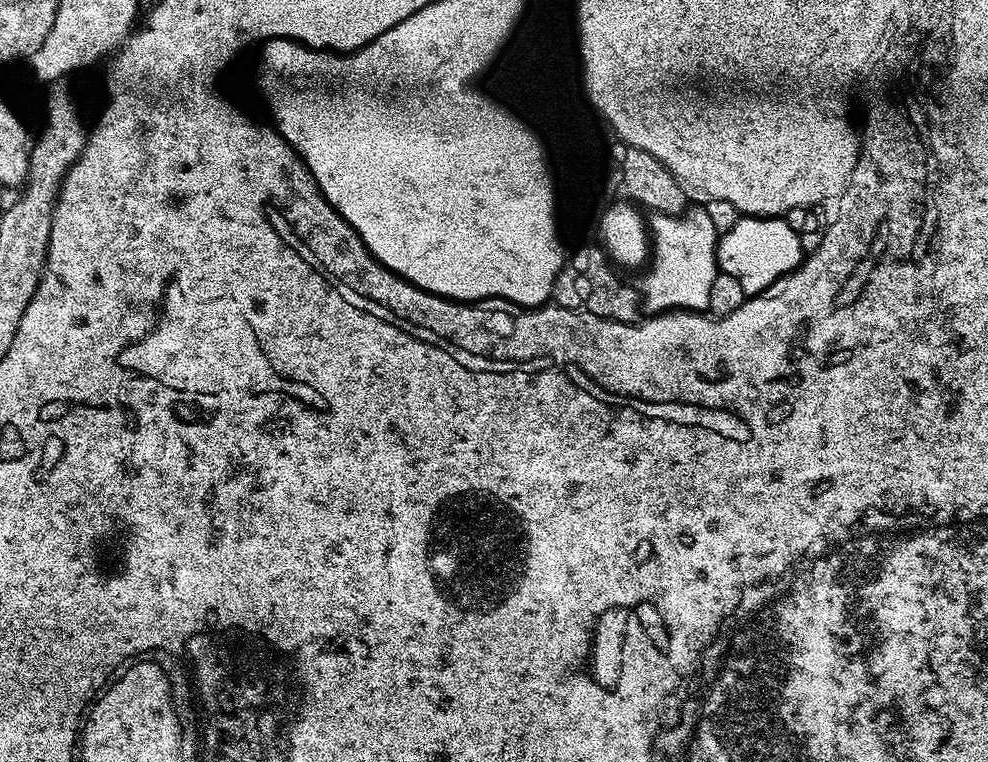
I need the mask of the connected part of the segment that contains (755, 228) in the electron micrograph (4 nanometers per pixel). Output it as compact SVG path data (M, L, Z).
M739 217L728 232L719 237L716 250L717 267L728 274L742 286L745 295L761 295L770 288L774 281L787 276L793 269L803 263L804 251L801 246L799 231L781 217Z

